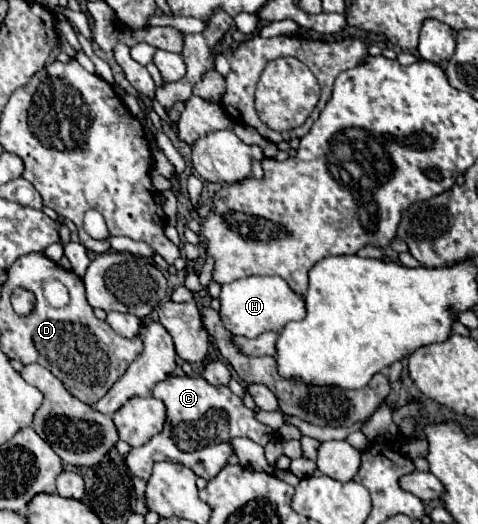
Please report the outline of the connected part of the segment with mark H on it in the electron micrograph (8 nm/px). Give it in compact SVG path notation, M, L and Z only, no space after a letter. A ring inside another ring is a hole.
M250 276L222 286L220 318L234 336L256 338L264 332L280 332L288 322L304 318L304 298L296 294L280 276Z

